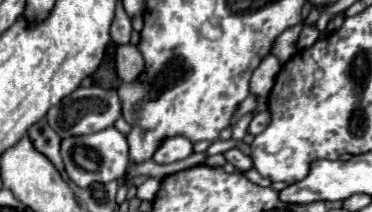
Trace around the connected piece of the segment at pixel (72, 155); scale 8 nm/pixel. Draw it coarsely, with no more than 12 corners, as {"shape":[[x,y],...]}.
{"shape":[[114,126],[62,140],[68,178],[80,188],[120,180],[130,164]]}

